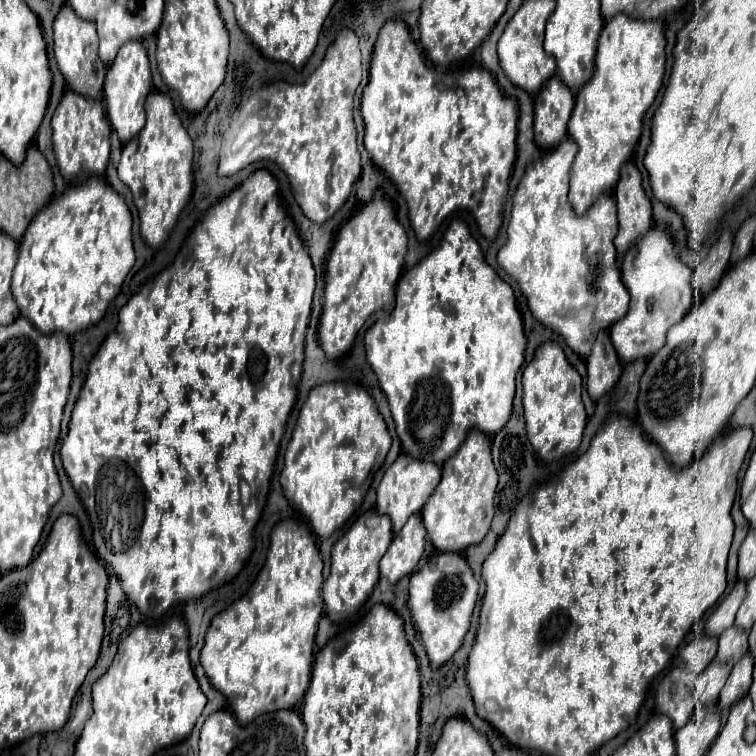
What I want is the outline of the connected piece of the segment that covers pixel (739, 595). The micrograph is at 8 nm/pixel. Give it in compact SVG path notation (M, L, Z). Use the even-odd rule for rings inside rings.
M738 580L736 586L730 590L730 594L710 614L710 618L706 622L706 634L708 636L720 636L726 628L730 628L734 624L736 610L742 604L744 596L746 596L746 582Z

